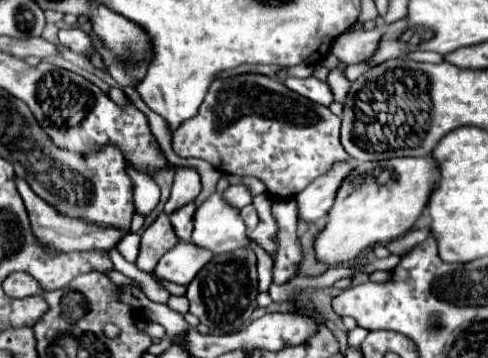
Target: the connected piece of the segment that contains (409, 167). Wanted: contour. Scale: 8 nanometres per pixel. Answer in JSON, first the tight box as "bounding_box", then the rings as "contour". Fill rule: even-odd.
{"bounding_box":[315,156,439,266],"contour":[[[433,156],[357,162],[337,192],[327,226],[315,240],[317,258],[335,266],[353,260],[367,246],[387,244],[403,236],[425,210],[439,178],[439,166]]]}

